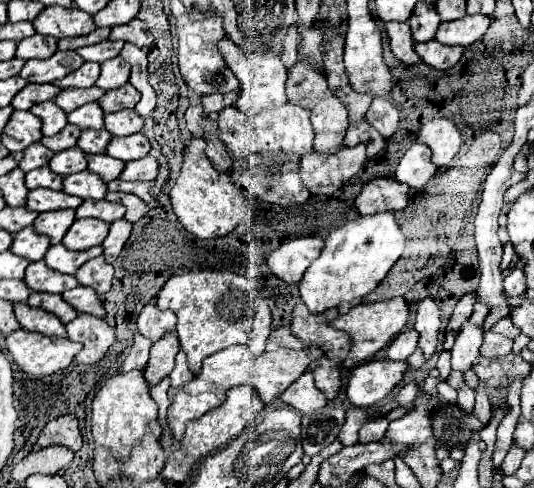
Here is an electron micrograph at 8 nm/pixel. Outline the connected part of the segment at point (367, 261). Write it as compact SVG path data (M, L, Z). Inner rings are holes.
M380 212L374 216L360 216L348 220L344 226L330 232L326 246L318 260L314 260L304 272L300 286L300 298L312 314L322 314L330 308L338 308L342 302L358 302L370 294L398 262L404 252L406 238L400 232L392 212Z

